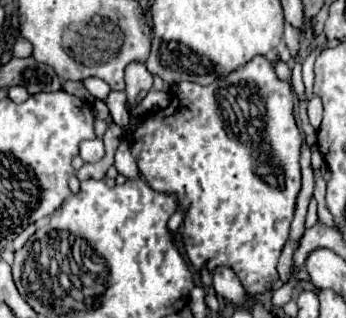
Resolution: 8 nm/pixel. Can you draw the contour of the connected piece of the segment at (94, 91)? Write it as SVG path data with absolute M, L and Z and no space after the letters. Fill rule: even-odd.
M90 77L90 79L82 81L82 83L84 83L84 87L90 91L90 95L96 97L96 99L106 99L108 93L112 91L110 85L106 85L106 81L102 81L102 79L98 79L98 77Z

